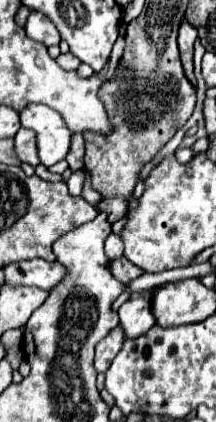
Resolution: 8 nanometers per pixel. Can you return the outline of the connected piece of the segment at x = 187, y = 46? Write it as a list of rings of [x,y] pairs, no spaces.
[[[184,20],[180,24],[180,30],[178,30],[178,48],[180,48],[180,58],[182,58],[182,66],[184,66],[184,72],[188,76],[188,80],[196,86],[196,78],[194,78],[194,68],[192,68],[192,54],[194,54],[194,42],[196,42],[198,34],[196,34],[196,28]]]

